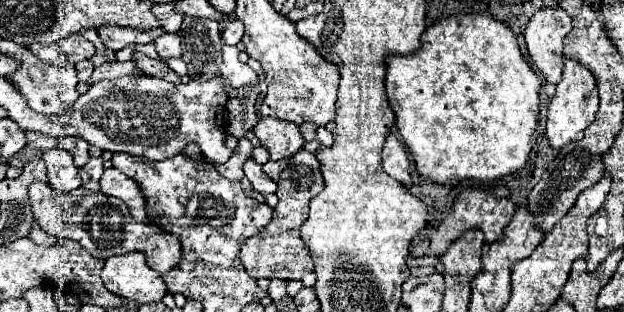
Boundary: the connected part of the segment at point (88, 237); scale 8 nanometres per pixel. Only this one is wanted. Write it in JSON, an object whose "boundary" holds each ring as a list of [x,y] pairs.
{"boundary":[[[36,180],[28,186],[28,196],[32,204],[32,212],[40,224],[44,224],[44,230],[56,238],[72,238],[80,242],[92,256],[96,258],[110,258],[116,254],[128,254],[134,250],[140,250],[148,256],[148,264],[156,268],[156,272],[164,274],[172,268],[176,268],[182,260],[182,248],[180,240],[166,232],[164,228],[156,228],[152,222],[138,222],[130,216],[128,206],[122,200],[116,200],[114,196],[106,196],[102,192],[92,192],[84,186],[60,194],[52,184]]]}

